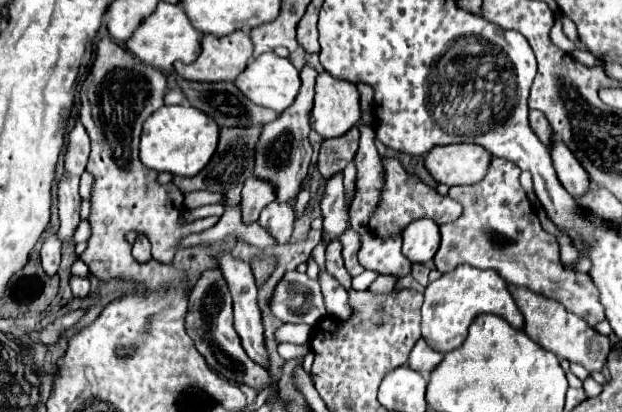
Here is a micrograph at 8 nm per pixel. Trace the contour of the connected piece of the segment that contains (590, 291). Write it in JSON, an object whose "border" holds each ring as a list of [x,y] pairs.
{"border":[[[493,158],[487,174],[473,186],[453,186],[449,196],[465,206],[459,220],[441,226],[441,246],[433,258],[435,268],[445,274],[461,264],[497,270],[509,284],[527,286],[541,296],[559,300],[569,312],[583,318],[589,326],[605,320],[605,312],[597,300],[597,288],[587,274],[567,272],[559,264],[559,244],[547,234],[527,200],[521,184],[521,170],[511,160]]]}

